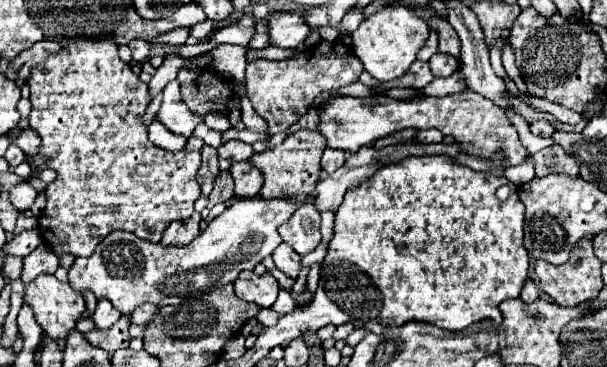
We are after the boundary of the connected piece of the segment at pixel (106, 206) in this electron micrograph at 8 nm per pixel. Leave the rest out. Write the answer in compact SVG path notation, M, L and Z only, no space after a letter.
M113 40L71 42L61 54L35 66L27 84L31 86L29 126L43 140L33 164L41 170L53 168L57 172L57 180L45 190L47 206L39 216L41 238L57 256L65 252L89 256L113 230L127 230L139 238L159 242L167 224L173 220L187 220L193 214L193 204L201 196L195 178L199 170L199 152L167 152L149 142L143 124L143 114L149 104L147 84L119 58Z

